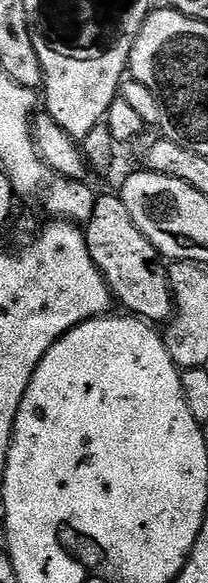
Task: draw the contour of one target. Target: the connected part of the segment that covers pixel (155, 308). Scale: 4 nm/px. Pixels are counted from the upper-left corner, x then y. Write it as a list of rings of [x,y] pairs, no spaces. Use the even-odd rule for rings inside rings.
[[[98,196],[95,209],[89,221],[84,222],[83,232],[87,251],[99,269],[103,279],[109,284],[116,304],[138,319],[149,323],[168,322],[173,315],[173,292],[169,290],[169,274],[166,262],[156,247],[135,227],[127,207],[123,207],[120,196]]]

